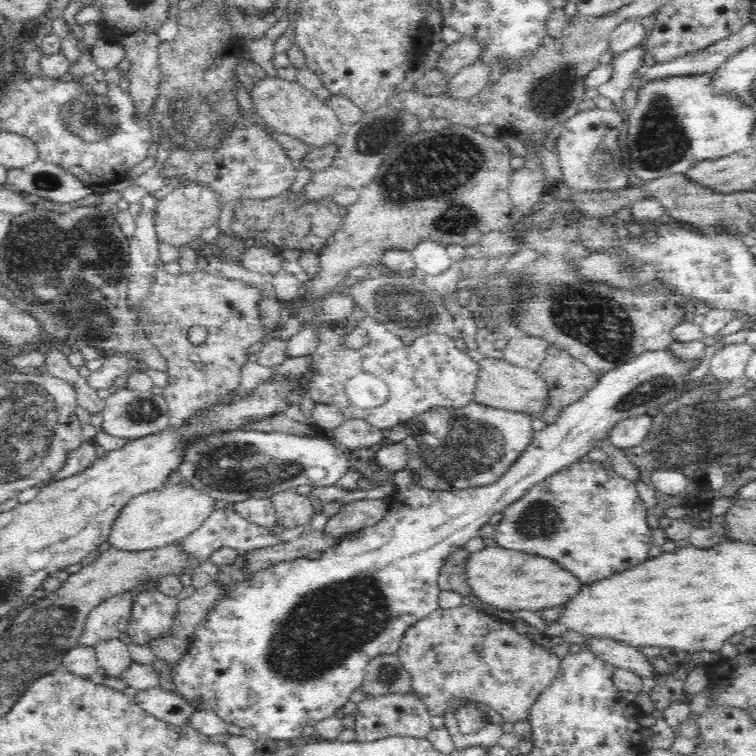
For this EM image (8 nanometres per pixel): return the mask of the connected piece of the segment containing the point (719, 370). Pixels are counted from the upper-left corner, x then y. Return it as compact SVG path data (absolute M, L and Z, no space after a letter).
M746 341L722 347L712 355L708 373L714 378L714 381L737 384L745 375L754 349L755 347Z

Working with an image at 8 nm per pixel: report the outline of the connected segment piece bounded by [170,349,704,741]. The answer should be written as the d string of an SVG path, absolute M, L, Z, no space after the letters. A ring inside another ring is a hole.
M646 350L640 356L637 356L632 362L619 366L611 370L604 376L599 377L599 382L595 388L592 388L588 394L579 398L574 404L567 406L554 420L543 430L533 433L532 442L526 446L526 450L514 461L514 464L500 477L496 482L484 486L473 486L469 489L457 491L438 492L426 490L416 484L410 473L406 470L395 471L396 486L391 495L391 502L385 517L374 526L361 529L357 537L346 537L338 546L325 550L320 559L295 558L289 561L268 563L266 566L254 567L250 551L240 551L235 558L234 563L220 566L218 577L214 584L219 586L219 594L216 596L215 606L211 608L210 613L203 619L193 632L187 644L186 653L176 663L170 663L170 676L174 684L174 693L188 702L197 706L198 710L214 714L226 725L235 725L242 729L254 729L261 736L274 738L274 740L292 740L302 738L303 730L306 726L313 726L316 722L323 719L339 715L342 707L348 700L353 690L362 686L365 677L365 668L370 660L382 654L395 654L398 651L402 638L406 632L418 623L422 618L430 613L434 613L439 608L439 595L442 592L440 587L440 573L445 565L445 560L451 554L464 549L464 546L476 538L480 528L488 524L488 520L496 514L502 513L506 506L522 498L533 486L540 485L547 478L560 473L562 469L568 469L575 462L578 462L584 454L588 454L593 448L600 447L602 441L606 440L609 432L617 425L617 422L646 414L650 408L662 408L664 405L675 401L680 394L687 390L691 383L689 374L696 370L704 360L700 358L682 358L672 350Z

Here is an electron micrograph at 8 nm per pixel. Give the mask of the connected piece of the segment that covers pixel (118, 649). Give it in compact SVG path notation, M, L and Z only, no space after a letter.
M106 638L98 642L95 649L100 666L107 671L108 676L120 677L123 670L134 662L128 651L128 646L118 638Z

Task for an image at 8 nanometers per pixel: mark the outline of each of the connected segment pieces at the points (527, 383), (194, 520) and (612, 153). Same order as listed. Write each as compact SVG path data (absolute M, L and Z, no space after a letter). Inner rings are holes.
M485 357L478 363L477 382L471 402L500 410L522 411L536 417L542 414L546 402L547 387L536 372L512 366L506 360Z
M168 485L154 492L135 496L126 503L113 522L108 541L112 549L123 553L141 553L178 543L202 526L213 511L213 502L190 485Z
M600 107L576 114L562 126L558 138L559 161L565 184L571 190L618 190L628 186L628 178L623 173L621 149L618 137L625 115L613 109Z

